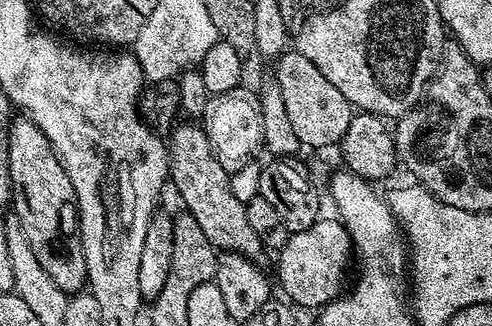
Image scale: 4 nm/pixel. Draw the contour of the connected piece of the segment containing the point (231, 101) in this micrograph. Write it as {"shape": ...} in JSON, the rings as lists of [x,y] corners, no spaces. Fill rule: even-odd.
{"shape":[[[240,84],[235,90],[210,95],[205,105],[201,125],[207,133],[209,144],[217,156],[217,164],[225,168],[228,175],[233,175],[250,162],[256,161],[264,149],[262,108],[260,95],[255,90],[246,90],[246,85]]]}

